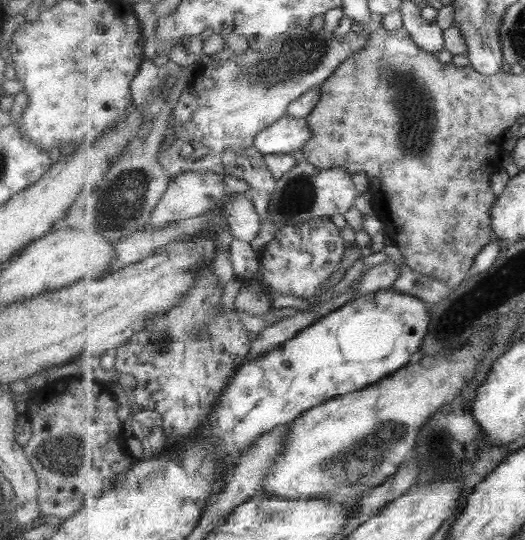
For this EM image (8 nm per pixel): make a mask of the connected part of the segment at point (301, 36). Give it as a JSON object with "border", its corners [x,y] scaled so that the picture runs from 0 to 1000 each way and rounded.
{"border":[[[693,46],[684,59],[665,59],[650,72],[634,57],[615,52],[589,57],[587,48],[558,59],[537,63],[509,93],[486,93],[478,85],[459,102],[448,102],[438,91],[423,89],[404,102],[375,102],[360,122],[364,141],[356,161],[331,200],[324,252],[305,280],[305,302],[326,331],[356,317],[410,317],[419,324],[440,324],[465,333],[476,350],[467,357],[484,374],[490,393],[505,406],[510,400],[514,374],[524,359],[530,333],[509,307],[503,285],[486,270],[484,259],[495,241],[522,231],[533,219],[547,215],[550,194],[566,187],[585,169],[613,159],[636,133],[669,104],[699,85],[709,56]]]}

